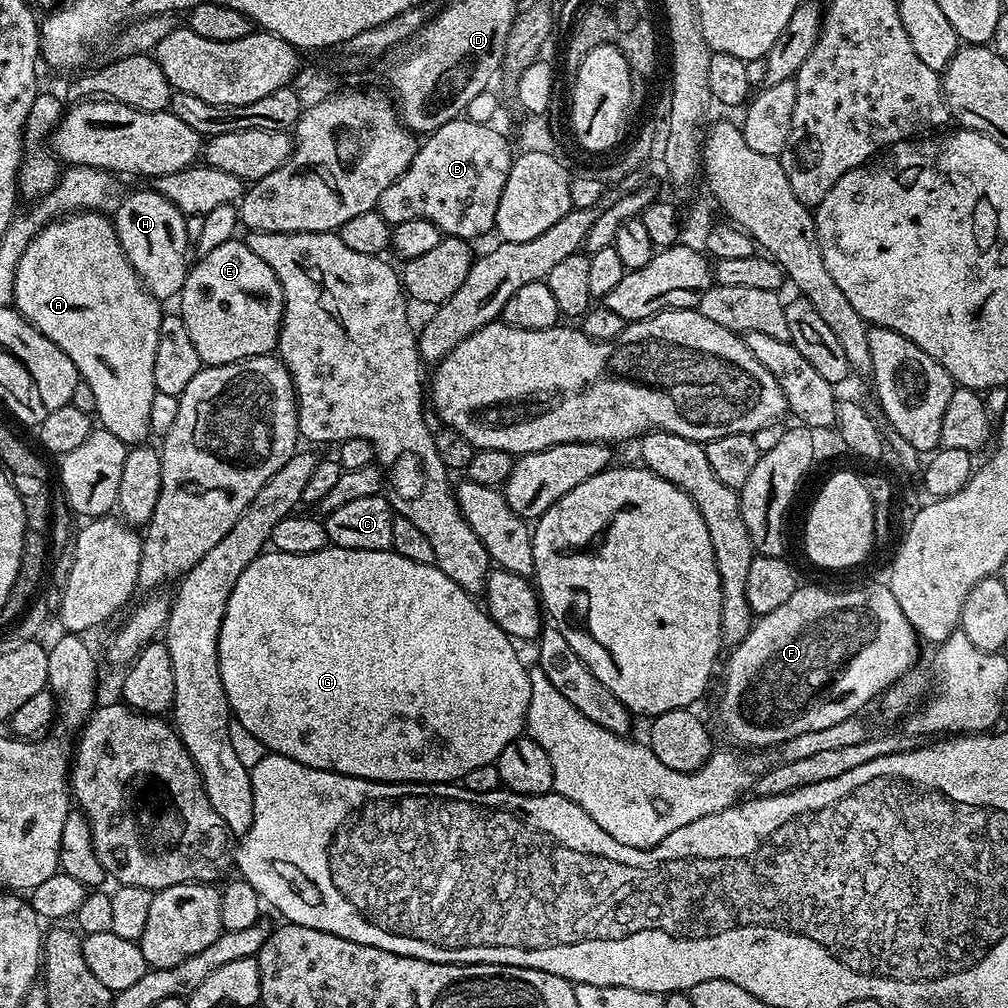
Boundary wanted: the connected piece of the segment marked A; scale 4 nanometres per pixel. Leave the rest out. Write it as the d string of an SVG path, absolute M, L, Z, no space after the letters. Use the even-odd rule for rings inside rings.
M85 210L83 212L74 212L71 214L61 215L59 218L51 220L37 232L35 238L26 246L26 254L18 262L18 270L14 278L14 294L12 295L14 307L20 312L34 327L41 332L50 342L54 342L74 362L78 370L81 381L90 386L94 394L96 403L95 419L99 427L110 430L117 438L122 438L122 442L129 446L140 446L145 443L144 439L149 439L152 427L150 426L150 406L154 403L154 394L157 392L154 386L154 358L158 354L158 338L160 337L160 317L162 315L161 301L150 295L144 289L144 284L138 278L138 274L130 266L122 246L118 242L116 225L105 213Z

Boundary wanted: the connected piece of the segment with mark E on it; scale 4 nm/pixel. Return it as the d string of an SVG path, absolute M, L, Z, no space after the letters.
M233 238L222 242L222 246L210 250L210 254L200 256L197 264L193 263L188 270L188 277L178 297L178 315L198 350L201 365L236 364L251 356L266 356L277 351L280 343L280 322L284 318L284 295L278 282L278 274L250 250L243 239Z

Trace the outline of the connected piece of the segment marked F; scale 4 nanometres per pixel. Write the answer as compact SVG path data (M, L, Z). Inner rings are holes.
M883 583L880 584L868 584L865 588L852 588L849 592L831 592L828 588L804 588L804 586L797 587L794 594L790 594L790 598L786 598L786 602L782 602L782 606L778 606L778 610L770 610L770 614L759 617L753 623L752 629L746 634L746 638L742 638L740 644L735 645L731 649L732 657L728 660L728 665L724 668L724 685L720 688L720 720L724 723L724 730L728 734L729 738L736 744L749 744L752 748L758 748L754 750L768 750L773 746L779 746L784 741L794 738L798 734L806 734L810 730L826 730L826 726L838 726L838 722L842 722L846 718L863 713L863 708L871 702L872 699L879 697L891 684L898 683L899 680L904 679L913 671L912 668L916 664L916 659L920 656L920 647L922 647L922 641L917 633L915 626L910 622L910 618L906 618L906 614L902 610L902 606L898 606L898 598L894 598L894 594Z

